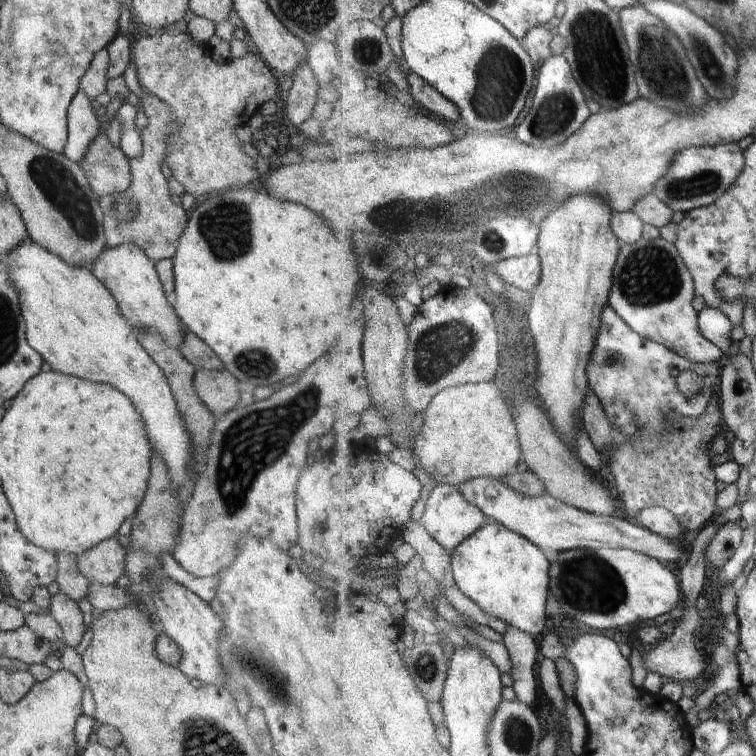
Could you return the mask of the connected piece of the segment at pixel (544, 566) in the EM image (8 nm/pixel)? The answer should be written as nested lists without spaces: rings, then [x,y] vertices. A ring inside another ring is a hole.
[[[498,521],[483,526],[453,553],[457,586],[500,627],[516,626],[532,636],[551,628],[548,618],[550,560],[541,548]]]

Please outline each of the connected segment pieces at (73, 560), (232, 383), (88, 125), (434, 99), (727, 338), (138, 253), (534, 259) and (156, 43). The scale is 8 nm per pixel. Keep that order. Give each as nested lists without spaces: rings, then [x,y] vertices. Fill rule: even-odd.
[[[55,553],[57,559],[56,584],[60,593],[66,594],[72,601],[81,605],[86,601],[88,584],[91,582],[79,571],[77,557],[72,554]]]
[[[195,370],[194,390],[200,402],[219,416],[239,406],[238,380],[226,370]]]
[[[78,90],[67,110],[68,138],[64,154],[75,163],[82,162],[88,144],[100,132],[100,122],[90,102],[86,93]]]
[[[411,71],[407,78],[410,92],[417,102],[420,102],[420,104],[434,112],[434,114],[438,114],[440,118],[448,120],[450,124],[458,125],[462,112],[460,112],[460,108],[452,100],[448,100],[440,90],[432,86],[430,82],[424,80],[416,72]]]
[[[706,307],[700,311],[700,330],[703,330],[704,336],[715,342],[724,352],[730,355],[730,350],[734,346],[732,334],[734,334],[734,323],[726,312],[712,307]]]
[[[126,242],[126,244],[116,247],[107,246],[96,258],[96,262],[90,266],[90,269],[92,274],[99,278],[100,282],[103,282],[112,293],[114,300],[118,303],[118,308],[133,329],[152,328],[152,330],[160,332],[164,342],[168,342],[168,346],[172,346],[172,348],[178,348],[182,344],[182,340],[184,340],[183,323],[174,312],[171,299],[167,299],[164,294],[155,263],[146,256],[141,248],[132,242]]]
[[[538,249],[522,258],[503,260],[495,266],[495,269],[498,277],[504,282],[525,291],[534,292],[538,289],[544,276],[543,262]]]
[[[164,33],[135,40],[131,58],[136,66],[138,83],[145,93],[159,98],[172,110],[176,130],[168,136],[168,152],[165,164],[170,167],[173,177],[182,184],[185,192],[203,199],[213,193],[254,185],[259,178],[256,161],[242,152],[242,144],[236,136],[238,126],[248,125],[260,106],[272,100],[278,92],[279,77],[274,70],[251,49],[244,58],[231,59],[222,64],[212,59],[210,46],[201,45],[188,34]]]

